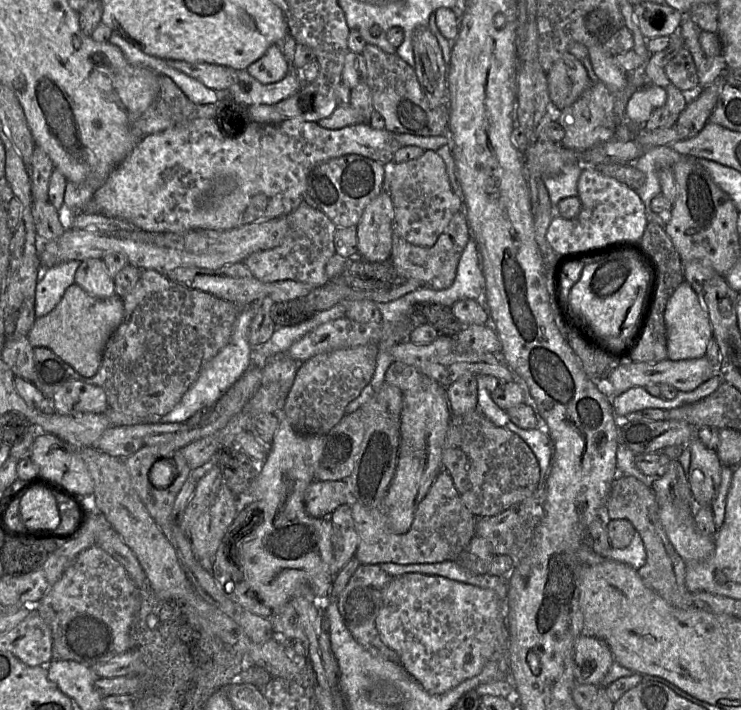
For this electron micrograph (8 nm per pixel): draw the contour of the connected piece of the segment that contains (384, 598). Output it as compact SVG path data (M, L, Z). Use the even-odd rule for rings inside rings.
M360 565L357 568L338 597L338 610L347 629L362 647L375 657L380 657L393 663L400 663L397 655L393 651L395 650L400 657L400 664L430 694L443 694L456 687L464 680L479 674L486 663L490 661L496 646L496 639L498 639L498 635L502 632L502 627L506 623L506 601L492 589L481 588L472 584L459 583L440 576L419 573L392 577L383 571L379 565Z

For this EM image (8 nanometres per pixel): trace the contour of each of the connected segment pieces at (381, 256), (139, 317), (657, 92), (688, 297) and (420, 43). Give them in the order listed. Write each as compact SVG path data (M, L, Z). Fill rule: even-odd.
M383 189L363 210L356 225L357 256L371 262L382 262L390 257L392 249L393 207L389 193Z
M142 270L140 278L132 291L123 298L124 305L124 318L119 327L114 331L109 340L107 341L103 353L101 365L97 373L92 377L84 377L80 375L72 366L63 361L52 350L45 347L34 348L34 364L36 377L32 382L34 386L47 398L52 400L54 393L66 382L81 381L87 384L96 385L101 387L107 396L107 402L110 408L123 414L140 417L142 423L159 423L160 418L166 415L181 401L185 393L199 378L206 364L229 342L234 323L241 311L237 305L226 300L217 298L208 293L198 290L189 289L181 284L169 280L164 274L155 270Z
M650 83L636 90L626 106L628 123L634 128L642 128L652 113L663 106L666 100L666 90L661 86Z
M684 281L669 298L664 317L667 330L668 359L679 361L705 356L708 344L713 337L712 327L708 313L688 282Z
M418 27L412 35L414 66L417 79L431 107L447 102L447 64L438 42L426 27Z

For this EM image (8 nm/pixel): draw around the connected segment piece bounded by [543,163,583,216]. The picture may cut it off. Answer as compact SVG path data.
M573 163L567 165L560 174L543 178L554 216L557 215L556 207L561 199L578 195L577 182L582 170L582 163Z

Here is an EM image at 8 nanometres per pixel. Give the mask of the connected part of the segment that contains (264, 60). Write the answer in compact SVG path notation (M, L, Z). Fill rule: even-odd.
M272 45L261 58L249 65L245 71L262 84L272 84L286 76L288 66L279 48Z

